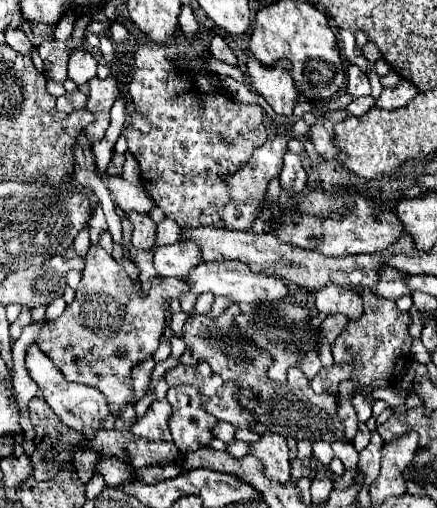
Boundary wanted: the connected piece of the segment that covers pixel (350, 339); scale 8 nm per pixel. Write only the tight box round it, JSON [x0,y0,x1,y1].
[333,288,411,442]

